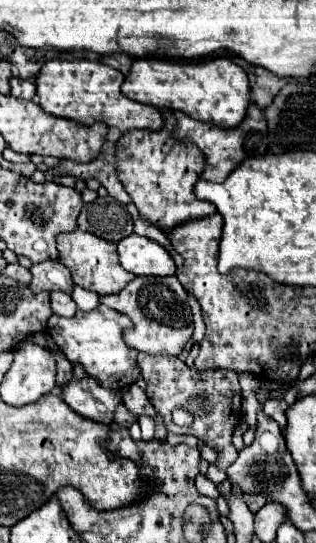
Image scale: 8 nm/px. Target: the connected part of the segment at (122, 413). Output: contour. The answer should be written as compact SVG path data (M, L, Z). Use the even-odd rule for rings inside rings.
M119 404L119 408L115 410L115 424L125 426L125 424L133 424L133 422L137 422L137 416L133 416L123 404Z

